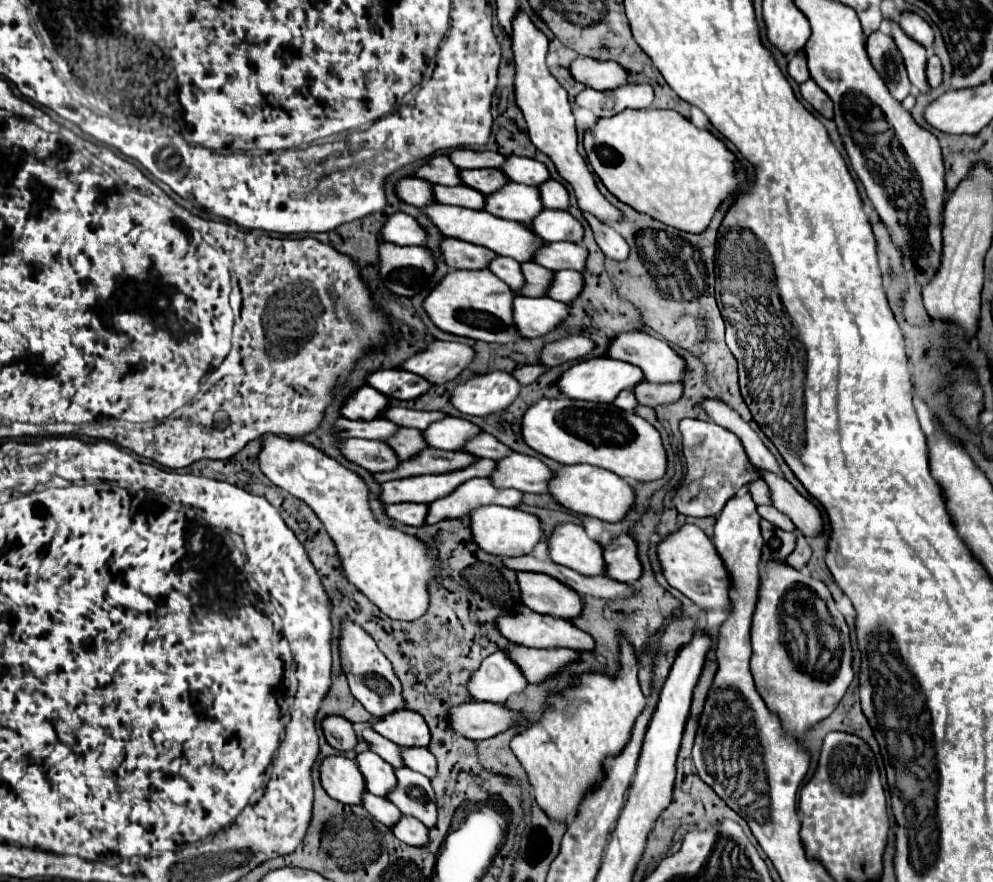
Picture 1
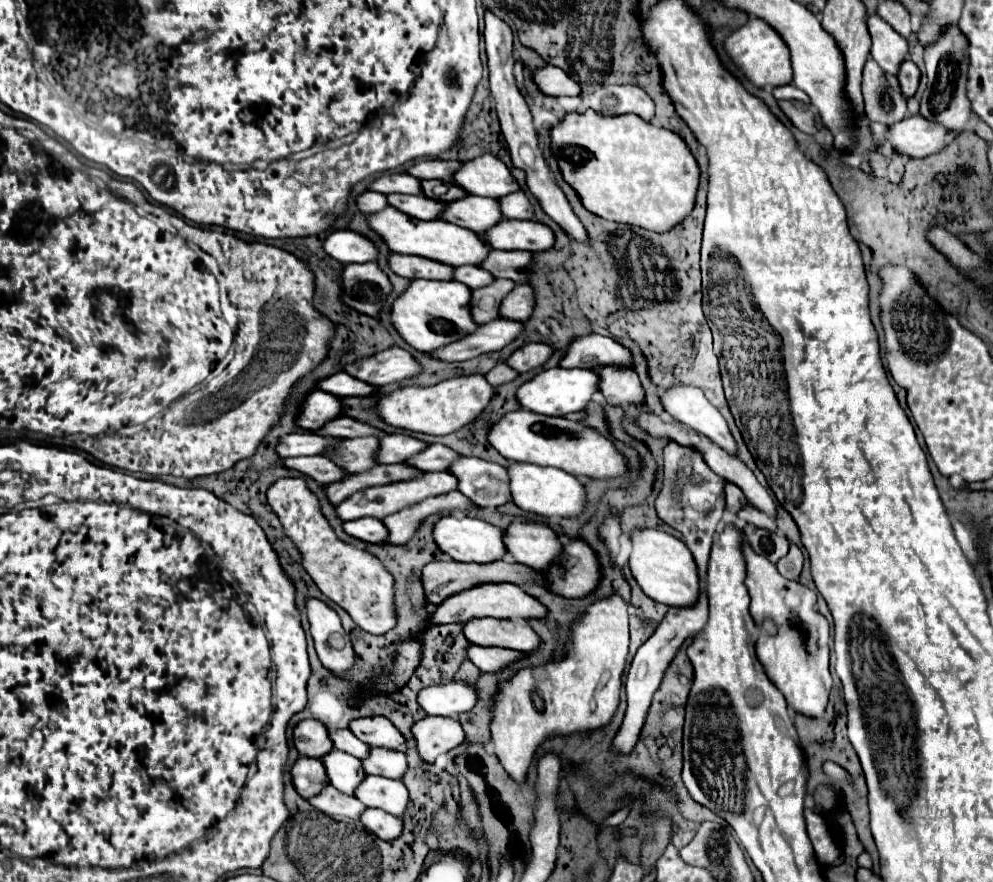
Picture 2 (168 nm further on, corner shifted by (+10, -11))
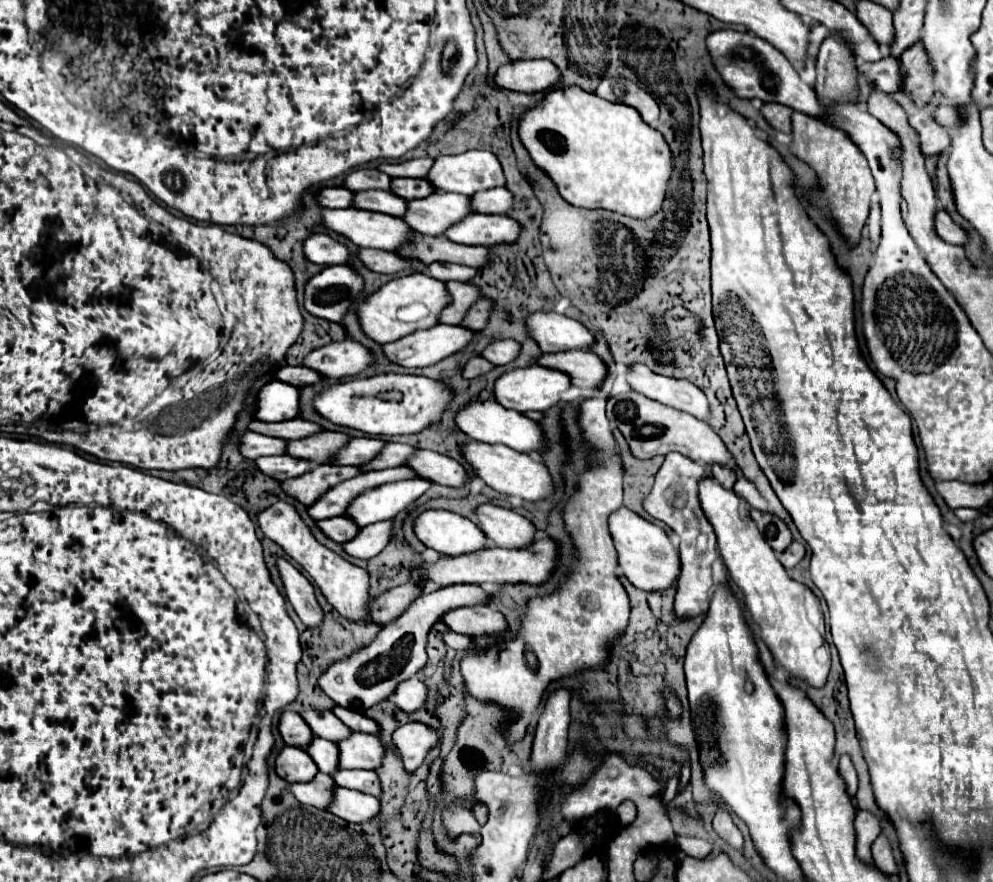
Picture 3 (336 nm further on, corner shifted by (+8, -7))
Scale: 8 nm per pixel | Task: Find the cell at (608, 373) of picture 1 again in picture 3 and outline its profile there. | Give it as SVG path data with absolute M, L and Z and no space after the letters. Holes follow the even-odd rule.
M529 366L529 368L513 368L505 374L501 374L495 380L495 400L509 408L509 410L517 410L517 412L543 412L551 406L555 406L559 402L559 394L565 392L571 386L569 376L551 370L551 368L541 368L541 366Z

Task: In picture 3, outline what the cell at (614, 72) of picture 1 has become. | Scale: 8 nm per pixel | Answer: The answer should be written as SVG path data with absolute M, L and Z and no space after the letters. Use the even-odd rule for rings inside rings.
M513 60L495 72L495 84L513 92L545 92L559 80L559 70L549 60Z

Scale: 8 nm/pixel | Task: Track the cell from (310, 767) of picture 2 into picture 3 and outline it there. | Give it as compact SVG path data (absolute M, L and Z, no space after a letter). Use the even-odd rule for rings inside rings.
M283 746L275 758L275 772L287 782L309 782L317 774L317 766L305 750Z

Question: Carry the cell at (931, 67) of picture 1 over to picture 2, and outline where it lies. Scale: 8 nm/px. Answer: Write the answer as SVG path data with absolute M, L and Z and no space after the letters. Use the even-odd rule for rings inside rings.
M913 60L903 62L903 68L901 68L901 72L899 72L897 78L899 78L899 82L901 82L903 94L905 94L907 98L915 96L915 92L917 92L917 88L919 88L921 72L919 72L919 68L917 68L917 64L915 64Z

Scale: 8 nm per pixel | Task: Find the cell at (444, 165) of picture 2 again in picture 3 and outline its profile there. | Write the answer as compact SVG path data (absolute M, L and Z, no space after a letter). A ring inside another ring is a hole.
M417 158L417 160L405 160L405 162L383 162L377 166L377 170L385 172L389 178L425 178L433 160L431 158Z

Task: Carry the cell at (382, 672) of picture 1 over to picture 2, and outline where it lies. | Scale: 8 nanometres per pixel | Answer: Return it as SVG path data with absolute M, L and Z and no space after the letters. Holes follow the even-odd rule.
M319 600L307 602L307 616L321 664L335 676L345 676L355 666L355 650L339 616Z

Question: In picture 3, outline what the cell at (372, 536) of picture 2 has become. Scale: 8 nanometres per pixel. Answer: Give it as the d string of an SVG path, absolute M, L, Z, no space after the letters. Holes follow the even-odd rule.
M345 516L319 520L317 526L327 538L331 538L331 540L335 540L339 544L343 544L349 538L353 538L359 532L359 528L353 528L353 524L349 524L349 520L345 520Z

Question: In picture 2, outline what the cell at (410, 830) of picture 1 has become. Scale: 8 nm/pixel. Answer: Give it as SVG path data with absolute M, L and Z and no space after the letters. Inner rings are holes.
M369 808L367 812L363 812L361 822L365 824L365 828L369 832L373 832L375 836L379 836L381 840L389 842L389 840L397 840L403 832L403 822L387 812L379 812L377 808Z

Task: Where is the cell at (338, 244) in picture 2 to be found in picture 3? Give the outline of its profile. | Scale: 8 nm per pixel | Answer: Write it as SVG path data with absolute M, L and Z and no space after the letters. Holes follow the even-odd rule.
M313 234L303 242L303 254L309 262L321 266L345 264L349 258L349 250L335 242L329 234Z

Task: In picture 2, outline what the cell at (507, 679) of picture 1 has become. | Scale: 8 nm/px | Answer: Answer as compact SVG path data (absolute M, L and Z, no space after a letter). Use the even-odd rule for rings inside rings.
M451 680L447 684L429 686L419 692L419 706L429 716L455 716L471 712L477 704L477 688L465 680Z

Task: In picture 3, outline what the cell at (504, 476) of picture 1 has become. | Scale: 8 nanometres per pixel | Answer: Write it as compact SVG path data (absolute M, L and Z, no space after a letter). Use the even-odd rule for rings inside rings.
M429 450L413 452L413 456L405 460L405 466L411 468L423 480L429 480L433 484L459 488L467 480L467 472L459 462L455 462L453 458L441 456L437 452L429 452Z

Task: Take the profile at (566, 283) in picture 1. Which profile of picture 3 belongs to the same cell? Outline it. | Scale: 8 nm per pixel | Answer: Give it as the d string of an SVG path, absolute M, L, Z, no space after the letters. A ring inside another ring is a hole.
M477 300L477 304L473 304L473 306L467 310L461 326L467 328L467 330L473 330L473 332L481 330L481 328L485 326L485 320L489 318L489 308L491 308L491 306L493 306L493 304L485 304L485 300Z

